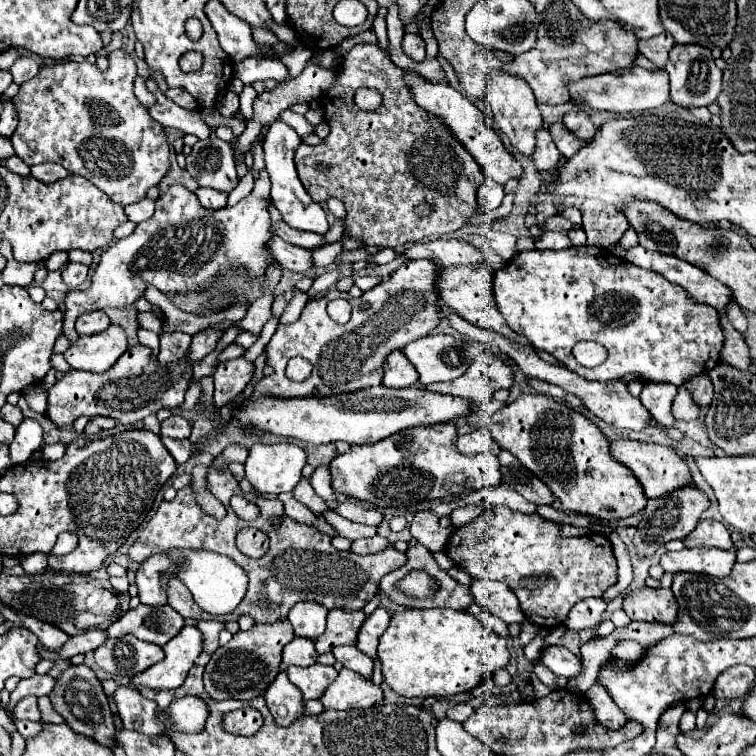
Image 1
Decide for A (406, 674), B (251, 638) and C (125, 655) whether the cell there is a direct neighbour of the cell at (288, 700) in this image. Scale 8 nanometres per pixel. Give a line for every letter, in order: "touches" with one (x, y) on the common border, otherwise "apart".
A: apart
B: touches (272, 681)
C: apart

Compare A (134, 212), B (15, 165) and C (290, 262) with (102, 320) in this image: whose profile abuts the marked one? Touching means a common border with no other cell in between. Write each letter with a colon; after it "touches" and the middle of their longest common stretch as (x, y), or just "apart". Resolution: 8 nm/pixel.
A: apart
B: apart
C: apart

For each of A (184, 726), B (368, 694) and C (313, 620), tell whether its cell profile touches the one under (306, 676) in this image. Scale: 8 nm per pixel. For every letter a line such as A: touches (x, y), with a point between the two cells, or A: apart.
A: apart
B: touches (329, 686)
C: apart

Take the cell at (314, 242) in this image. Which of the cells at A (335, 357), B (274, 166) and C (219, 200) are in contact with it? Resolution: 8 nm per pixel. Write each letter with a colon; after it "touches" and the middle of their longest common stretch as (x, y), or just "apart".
A: apart
B: touches (300, 229)
C: apart

